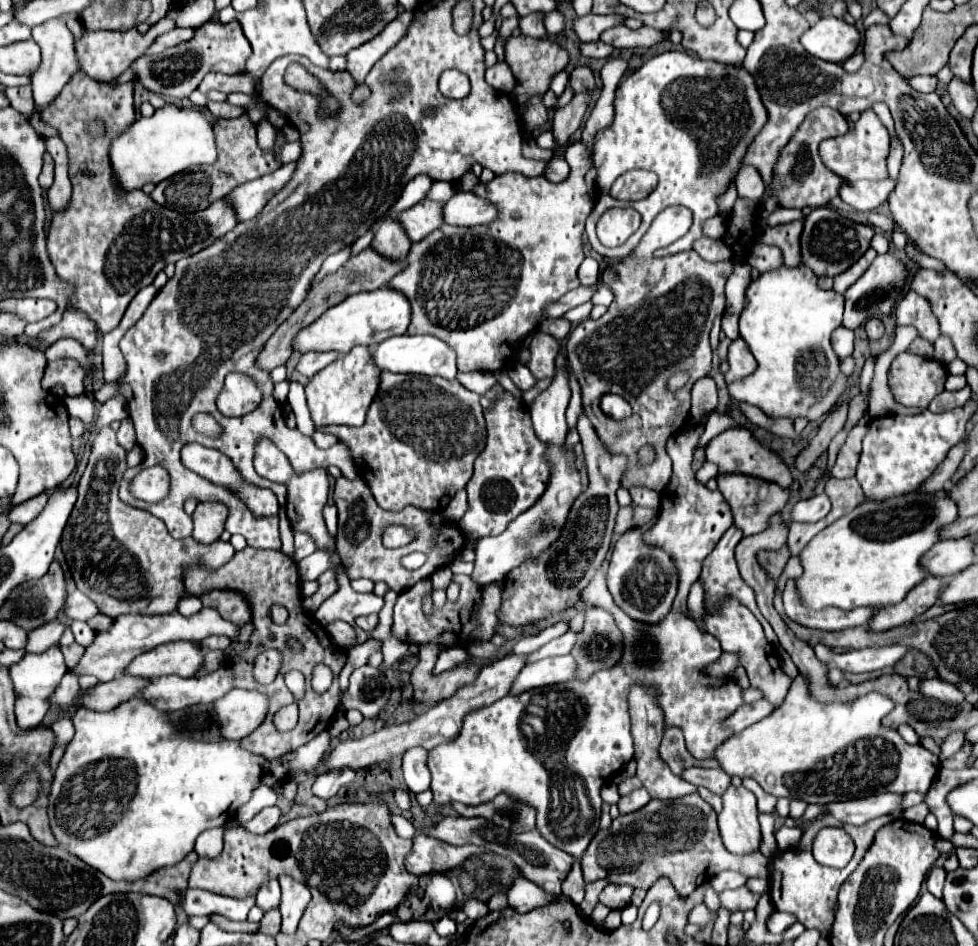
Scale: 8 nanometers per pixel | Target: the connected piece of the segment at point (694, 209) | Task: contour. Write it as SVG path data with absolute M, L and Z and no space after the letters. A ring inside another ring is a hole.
M665 51L665 53L649 59L643 67L639 67L635 73L631 73L629 77L625 77L619 83L613 107L615 107L613 123L595 135L595 147L593 147L595 169L597 169L597 179L595 179L597 203L591 211L591 215L587 217L587 229L585 229L591 247L603 257L623 259L627 253L631 253L631 249L645 235L645 231L649 229L649 225L657 217L657 213L661 213L663 209L667 209L671 205L681 205L693 213L693 225L685 237L677 239L677 245L657 249L655 257L665 257L665 255L673 255L673 253L691 249L693 241L703 237L703 233L701 233L703 221L709 217L715 217L719 213L717 195L721 195L727 189L729 181L735 179L735 173L741 167L741 159L743 159L747 147L751 145L753 137L761 131L761 127L767 121L767 111L761 103L761 97L759 97L757 85L753 83L753 77L743 67L725 67L715 61L703 61L699 57L687 55L683 51ZM631 169L655 171L659 177L657 187L643 201L613 199L609 195L609 187L613 185L613 181L619 175L623 175L625 171L631 171ZM611 207L633 207L641 215L641 227L637 229L637 233L633 237L629 237L627 243L623 243L621 247L615 247L615 249L603 247L595 235L597 219L601 217L601 213L605 209L611 209Z

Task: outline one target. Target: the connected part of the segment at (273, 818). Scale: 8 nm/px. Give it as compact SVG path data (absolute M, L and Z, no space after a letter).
M265 807L261 809L249 823L245 823L245 829L251 833L267 833L281 821L281 809L279 807Z

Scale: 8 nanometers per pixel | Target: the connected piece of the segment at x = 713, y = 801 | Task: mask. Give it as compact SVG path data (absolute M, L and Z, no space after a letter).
M699 787L699 795L719 813L721 811L721 807L723 807L723 801L721 801L721 797L719 795L715 795L715 793L711 793L711 791L707 791L705 787Z

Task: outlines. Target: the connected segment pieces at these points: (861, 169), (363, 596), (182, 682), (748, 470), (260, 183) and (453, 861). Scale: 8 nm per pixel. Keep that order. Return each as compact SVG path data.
M863 111L857 125L843 137L839 137L839 153L841 161L825 161L825 155L821 155L827 169L831 169L835 175L839 175L845 181L881 181L887 179L887 153L889 153L889 133L885 125L879 121L879 117L873 111Z
M339 567L339 571L337 571L337 581L339 581L339 591L335 595L331 595L327 601L323 601L321 607L315 611L315 619L323 627L327 627L331 621L337 621L337 619L353 625L355 617L381 611L383 599L377 597L375 593L353 591L343 567Z
M221 667L201 679L155 677L149 681L147 689L135 697L143 697L143 701L151 703L157 711L169 713L197 703L213 703L229 689L233 689L233 671L229 667Z
M727 429L727 431L719 433L717 437L713 437L709 441L709 445L705 447L705 459L719 467L719 475L727 475L727 473L751 475L757 479L767 479L771 483L777 483L783 489L787 489L791 485L791 473L789 473L787 465L773 451L761 447L751 437L751 433L745 429Z
M295 163L283 165L271 175L265 175L251 183L243 183L243 187L235 187L235 191L231 191L231 195L225 197L225 201L231 203L231 207L235 207L235 215L239 221L249 221L263 209L267 199L271 199L279 189L287 185L293 171Z
M415 835L413 849L405 859L405 867L411 875L433 875L433 873L447 873L459 867L469 855L479 853L481 847L475 845L461 845L453 847L439 839L431 839L427 835Z

